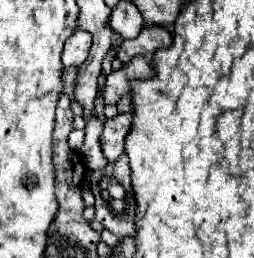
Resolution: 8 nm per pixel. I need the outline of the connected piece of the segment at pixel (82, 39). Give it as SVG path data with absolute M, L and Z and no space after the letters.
M76 30L70 40L66 40L64 44L64 52L62 52L62 64L64 68L78 68L84 64L88 50L92 46L92 36L84 30Z

